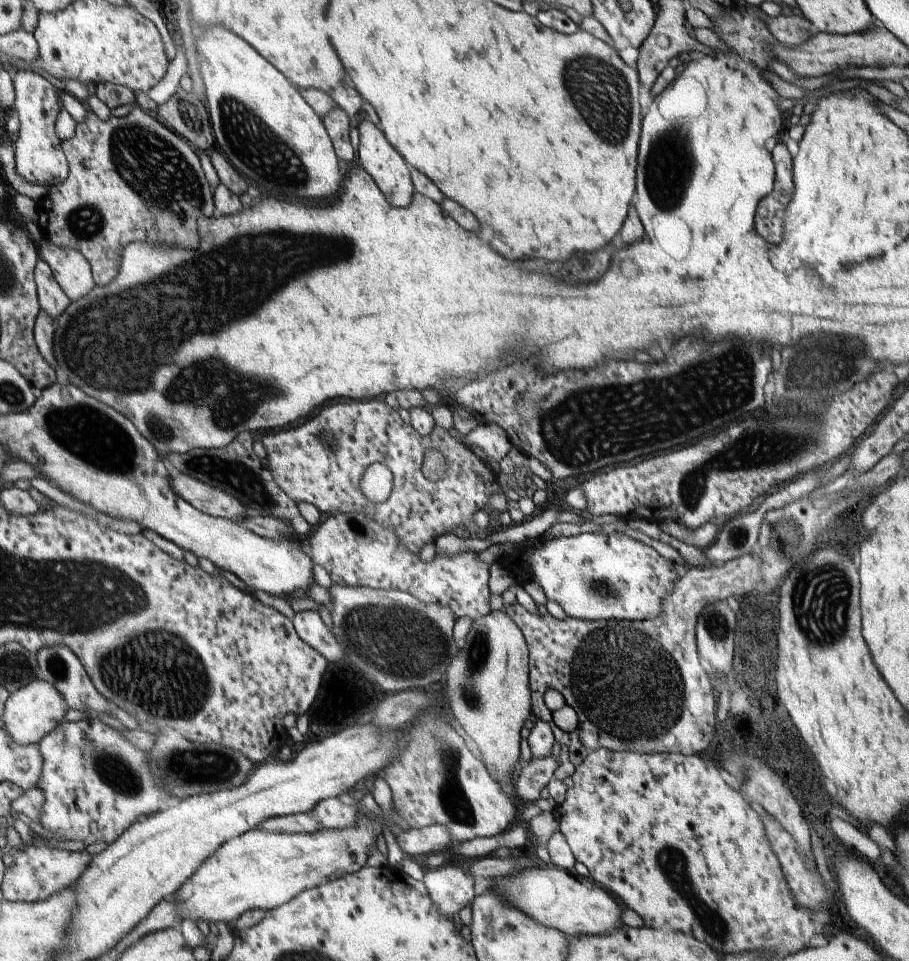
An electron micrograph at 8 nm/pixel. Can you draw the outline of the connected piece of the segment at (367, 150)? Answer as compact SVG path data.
M360 117L358 119L359 128L359 160L358 163L367 169L368 174L373 176L375 183L392 206L407 207L414 194L414 186L410 180L410 170L408 164L404 162L404 157L392 146L385 134L382 134L372 122Z

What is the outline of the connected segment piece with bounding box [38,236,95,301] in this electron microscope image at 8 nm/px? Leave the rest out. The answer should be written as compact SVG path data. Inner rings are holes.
M46 236L38 243L40 243L40 256L44 257L56 282L71 301L82 299L91 291L95 286L95 280L91 264L83 253L76 248L52 244Z

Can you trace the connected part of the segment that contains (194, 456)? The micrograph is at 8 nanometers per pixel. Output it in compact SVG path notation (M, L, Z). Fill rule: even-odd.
M242 432L227 447L217 449L192 449L185 453L168 453L165 459L174 471L185 474L193 479L212 485L223 492L231 493L250 513L260 512L262 516L279 518L293 528L298 534L308 534L311 529L309 522L299 511L297 501L284 492L276 482L269 468L264 468L260 458L254 454L254 436L250 432Z

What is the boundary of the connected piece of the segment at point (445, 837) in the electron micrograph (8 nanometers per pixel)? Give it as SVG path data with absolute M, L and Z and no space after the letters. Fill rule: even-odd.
M433 824L422 829L408 829L398 832L396 840L407 856L424 856L424 854L440 853L448 848L451 841L451 834L446 826Z

